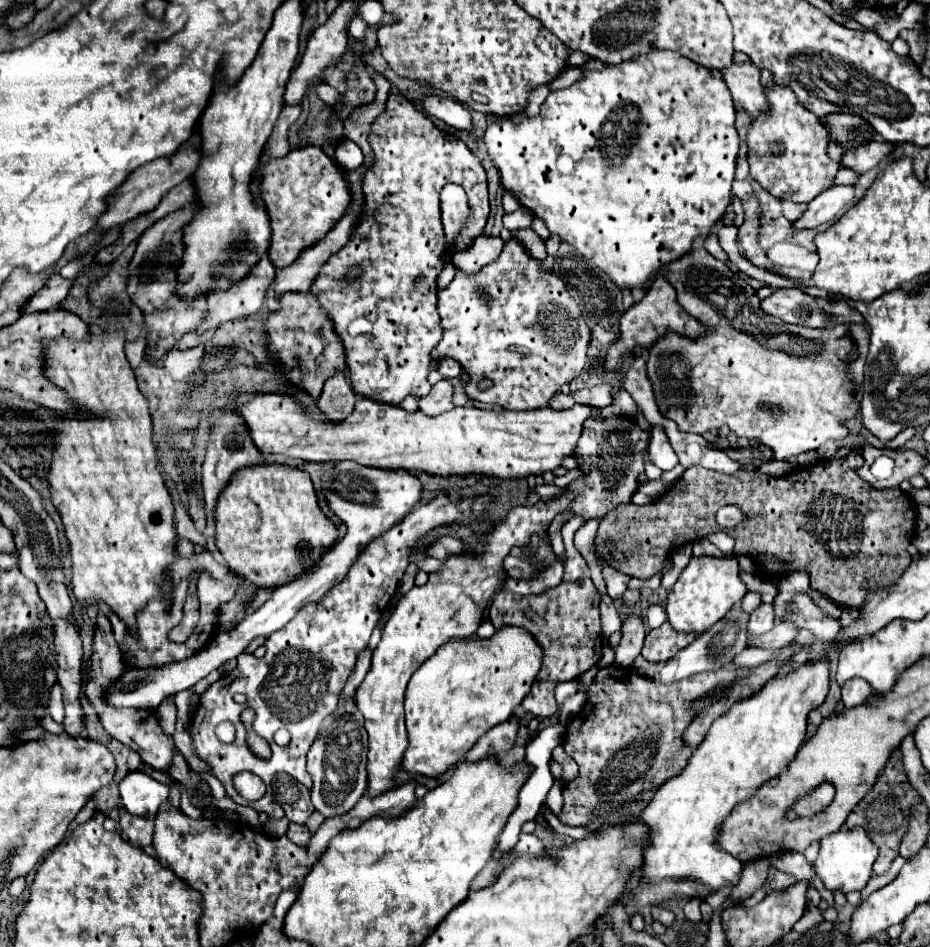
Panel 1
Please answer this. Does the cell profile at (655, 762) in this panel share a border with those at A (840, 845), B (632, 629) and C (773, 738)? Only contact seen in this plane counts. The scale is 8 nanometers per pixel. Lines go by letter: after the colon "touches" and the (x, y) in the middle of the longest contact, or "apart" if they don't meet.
A: apart
B: touches (621, 666)
C: touches (679, 772)

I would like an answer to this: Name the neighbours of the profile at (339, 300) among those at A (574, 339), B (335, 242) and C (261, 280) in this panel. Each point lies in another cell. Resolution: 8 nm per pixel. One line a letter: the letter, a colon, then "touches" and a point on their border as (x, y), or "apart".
A: touches (439, 324)
B: touches (336, 251)
C: apart

